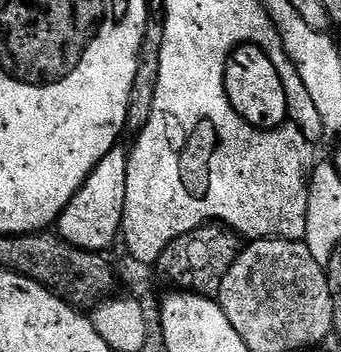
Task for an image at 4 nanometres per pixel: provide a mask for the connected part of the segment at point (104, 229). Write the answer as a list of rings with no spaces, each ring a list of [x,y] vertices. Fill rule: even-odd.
[[[117,146],[94,166],[94,170],[84,180],[84,184],[74,194],[58,221],[58,235],[66,242],[88,252],[107,253],[112,243],[117,243],[124,226],[124,207],[126,206],[126,174],[128,173],[129,149]]]

